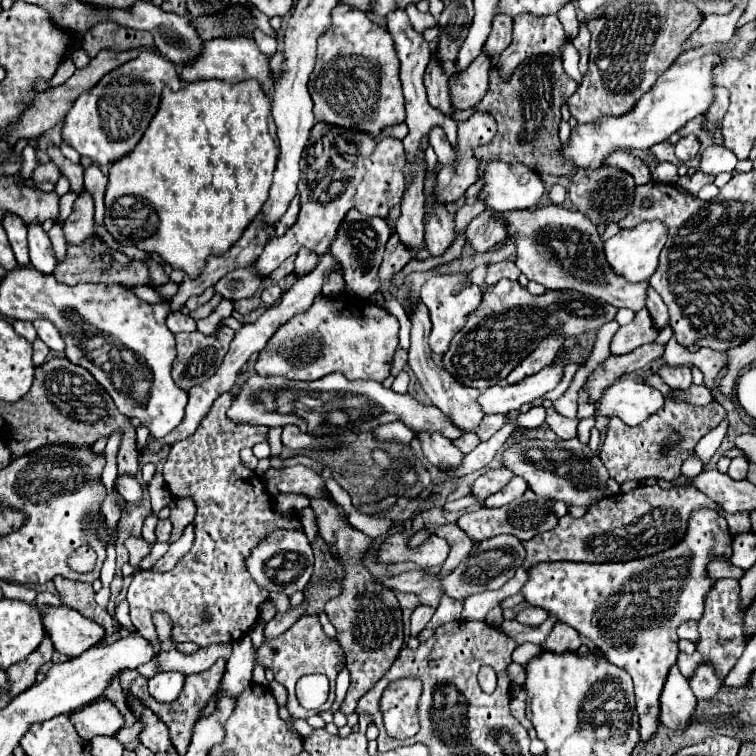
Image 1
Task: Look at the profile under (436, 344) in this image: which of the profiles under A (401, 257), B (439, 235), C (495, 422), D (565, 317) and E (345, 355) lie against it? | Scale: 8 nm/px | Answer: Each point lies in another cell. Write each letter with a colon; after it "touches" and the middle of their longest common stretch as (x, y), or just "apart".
A: apart
B: apart
C: apart
D: touches (465, 324)
E: apart

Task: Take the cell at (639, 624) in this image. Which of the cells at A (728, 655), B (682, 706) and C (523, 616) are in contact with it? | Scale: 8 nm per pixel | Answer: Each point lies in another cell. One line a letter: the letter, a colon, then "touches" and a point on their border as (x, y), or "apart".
A: touches (705, 600)
B: touches (661, 693)
C: touches (541, 607)

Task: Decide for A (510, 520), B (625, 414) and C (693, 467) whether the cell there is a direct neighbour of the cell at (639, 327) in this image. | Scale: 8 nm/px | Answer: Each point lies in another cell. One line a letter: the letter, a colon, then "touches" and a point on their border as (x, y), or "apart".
A: apart
B: apart
C: apart

